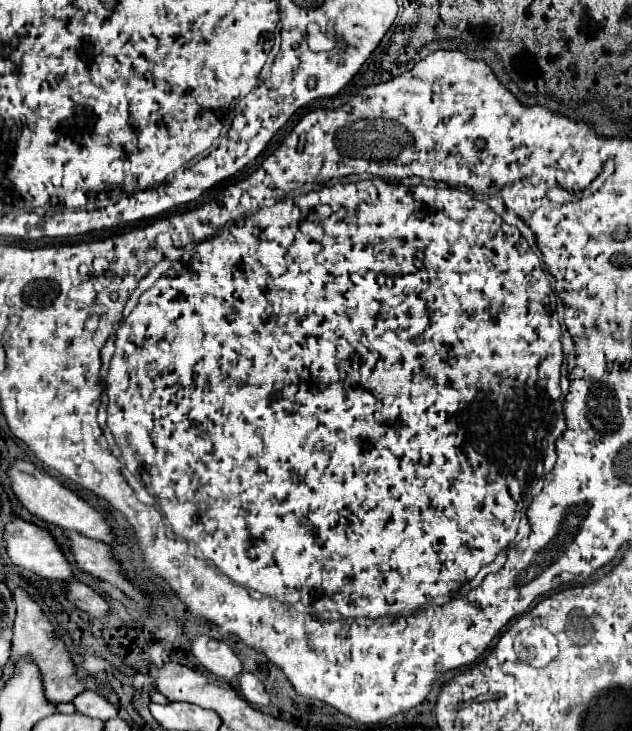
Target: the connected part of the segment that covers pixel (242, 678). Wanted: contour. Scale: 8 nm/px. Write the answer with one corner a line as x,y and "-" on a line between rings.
243,673
243,675
239,675
237,681
239,681
239,693
249,703
257,703
257,705
269,703
269,693
265,691
265,685
253,673

